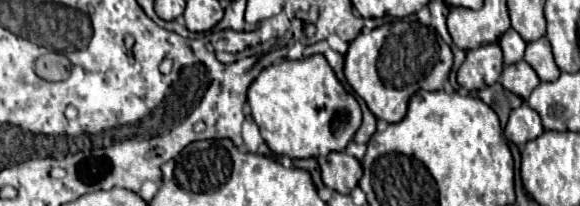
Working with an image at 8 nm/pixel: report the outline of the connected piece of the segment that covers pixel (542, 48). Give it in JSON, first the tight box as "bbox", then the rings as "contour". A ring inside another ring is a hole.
{"bbox":[525,38,559,82],"contour":[[[539,38],[535,42],[527,44],[525,50],[525,62],[537,72],[541,82],[553,82],[559,78],[559,68],[551,54],[551,44],[547,38]]]}

